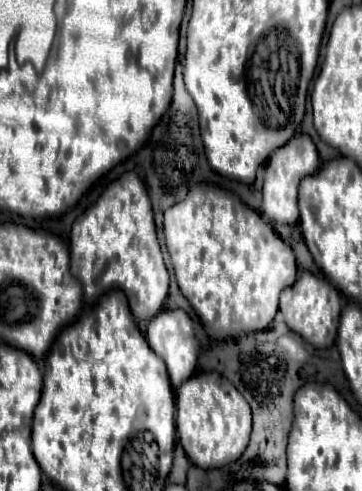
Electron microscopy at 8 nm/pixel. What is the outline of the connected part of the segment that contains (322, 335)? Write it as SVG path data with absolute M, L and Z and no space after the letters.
M300 272L294 286L286 288L280 296L280 312L284 314L286 326L310 342L314 348L330 348L336 340L338 318L340 318L342 300L336 288L328 284L328 280L314 276L310 272Z

